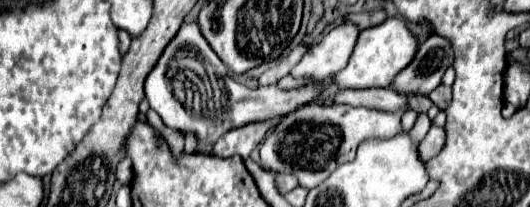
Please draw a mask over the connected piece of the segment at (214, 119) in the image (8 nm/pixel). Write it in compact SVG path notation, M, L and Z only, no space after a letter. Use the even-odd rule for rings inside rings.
M183 23L179 33L175 35L175 39L163 51L155 69L147 75L145 99L149 101L151 109L155 109L159 113L161 121L169 129L177 129L181 135L195 133L199 139L195 153L207 155L207 153L213 153L213 145L217 143L217 139L223 133L243 127L253 121L265 121L271 117L287 115L287 113L295 111L295 107L303 107L303 105L315 101L317 95L331 83L333 83L333 79L323 79L319 83L307 83L305 87L291 89L291 91L279 89L277 85L249 89L229 77L225 65L215 55L215 51L209 47L205 37L201 35L199 27L195 23ZM173 79L191 79L191 89L189 87L185 89L183 103L175 97ZM193 109L203 109L203 115L195 115Z

